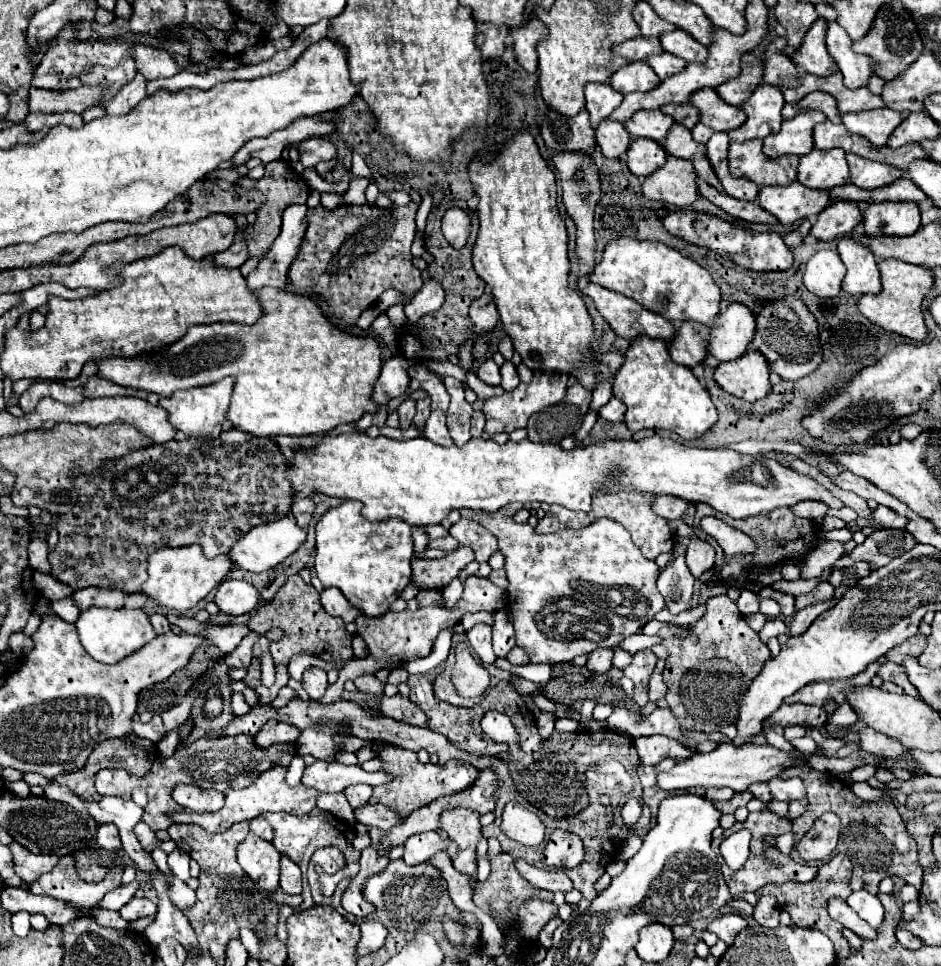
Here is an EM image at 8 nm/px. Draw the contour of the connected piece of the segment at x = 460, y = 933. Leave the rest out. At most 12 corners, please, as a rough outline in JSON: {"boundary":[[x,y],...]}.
{"boundary":[[451,918],[443,920],[445,934],[453,946],[463,946],[465,930]]}

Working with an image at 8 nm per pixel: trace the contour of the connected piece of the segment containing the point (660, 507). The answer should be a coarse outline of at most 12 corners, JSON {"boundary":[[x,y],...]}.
{"boundary":[[657,496],[655,514],[681,520],[691,502],[677,496]]}

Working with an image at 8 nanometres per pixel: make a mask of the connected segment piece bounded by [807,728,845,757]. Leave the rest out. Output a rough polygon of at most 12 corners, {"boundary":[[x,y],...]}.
{"boundary":[[818,728],[807,734],[824,751],[834,756],[845,746],[840,739],[823,737]]}

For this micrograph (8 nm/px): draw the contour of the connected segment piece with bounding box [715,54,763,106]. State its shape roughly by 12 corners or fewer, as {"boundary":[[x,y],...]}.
{"boundary":[[741,56],[741,74],[715,88],[731,106],[741,106],[761,84],[763,62]]}

